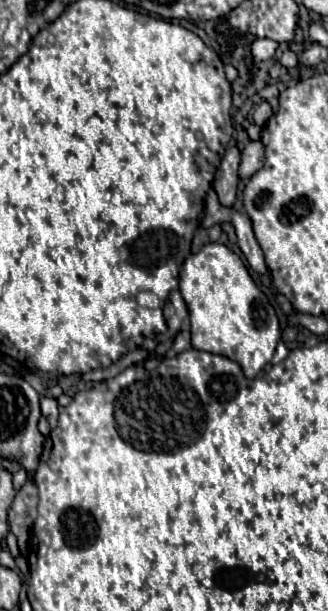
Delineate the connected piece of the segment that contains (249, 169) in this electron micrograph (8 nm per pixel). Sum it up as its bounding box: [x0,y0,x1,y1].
[240,142,264,178]

